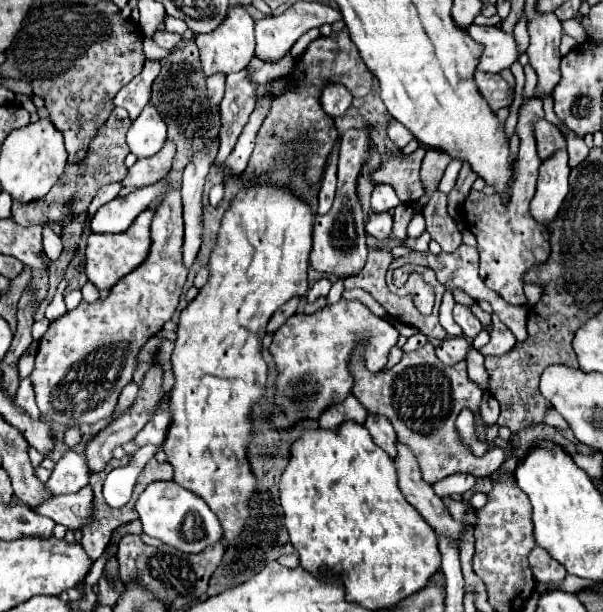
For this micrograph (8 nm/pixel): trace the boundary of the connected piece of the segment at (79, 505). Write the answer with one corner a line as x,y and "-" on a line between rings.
90,486
82,488
76,494
68,496
50,496
34,508
34,512
52,518
56,524
64,524
70,530
80,528
90,516
92,510
92,490

